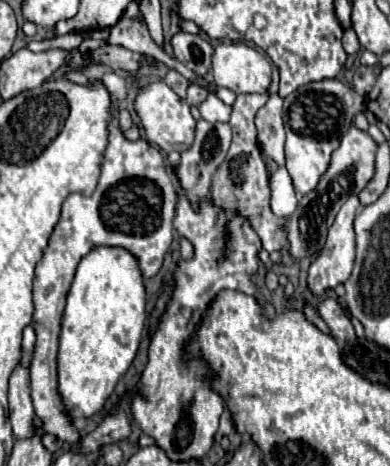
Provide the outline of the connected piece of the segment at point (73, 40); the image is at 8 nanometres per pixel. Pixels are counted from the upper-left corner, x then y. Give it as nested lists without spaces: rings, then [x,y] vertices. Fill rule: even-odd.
[[[64,34],[64,36],[58,36],[58,38],[54,38],[54,40],[30,42],[28,48],[30,48],[32,52],[40,52],[40,50],[48,50],[48,48],[76,48],[82,40],[84,40],[82,34]]]

